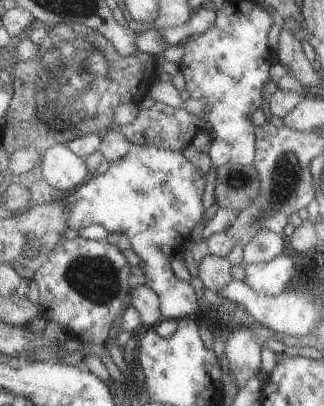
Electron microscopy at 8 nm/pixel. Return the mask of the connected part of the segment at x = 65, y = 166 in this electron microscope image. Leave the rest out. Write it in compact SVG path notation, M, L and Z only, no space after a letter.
M58 144L42 157L43 179L61 192L72 192L91 177L85 159L75 155L67 144Z

